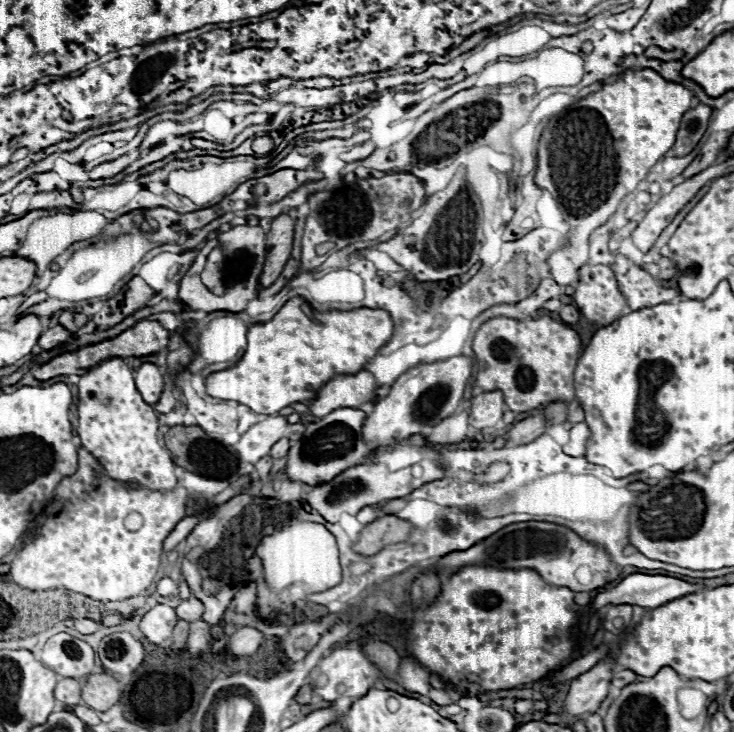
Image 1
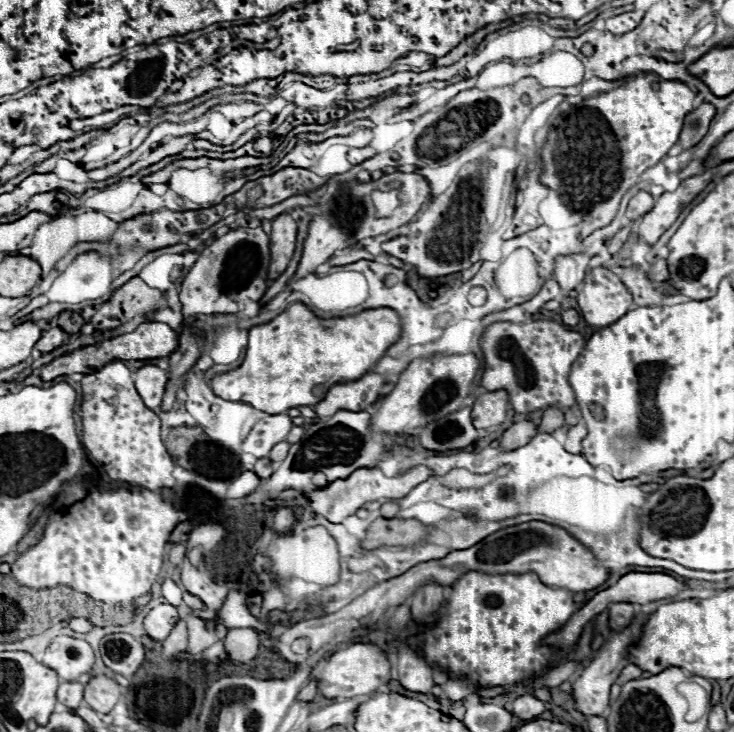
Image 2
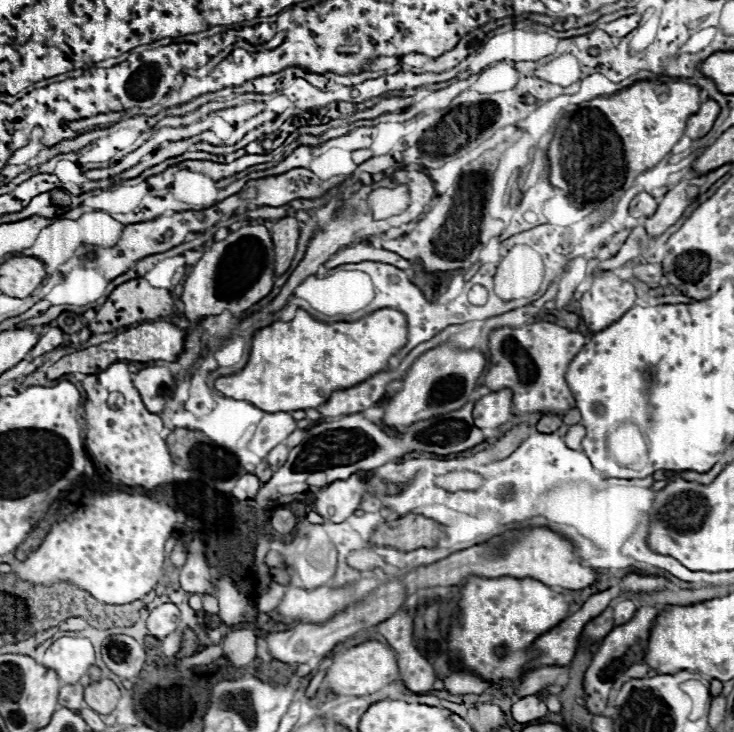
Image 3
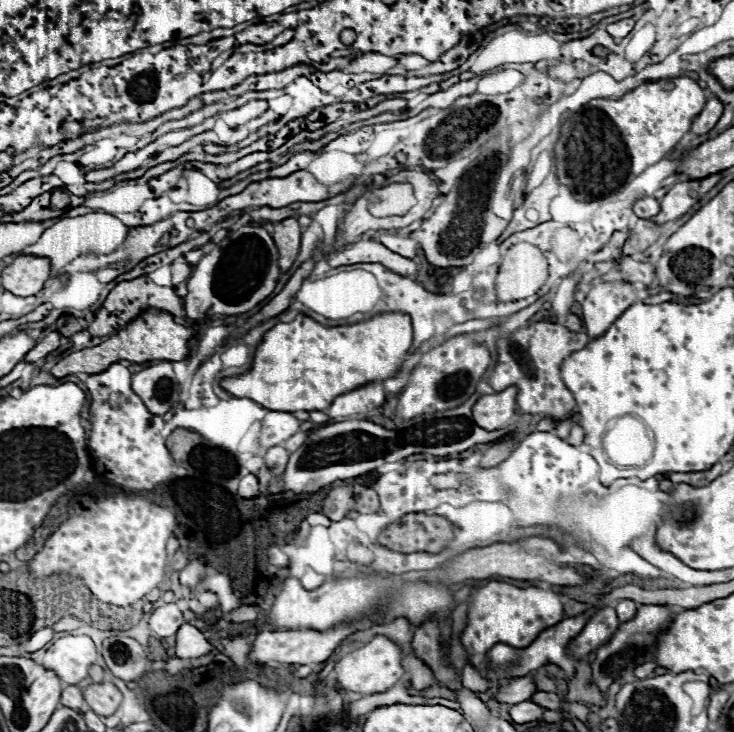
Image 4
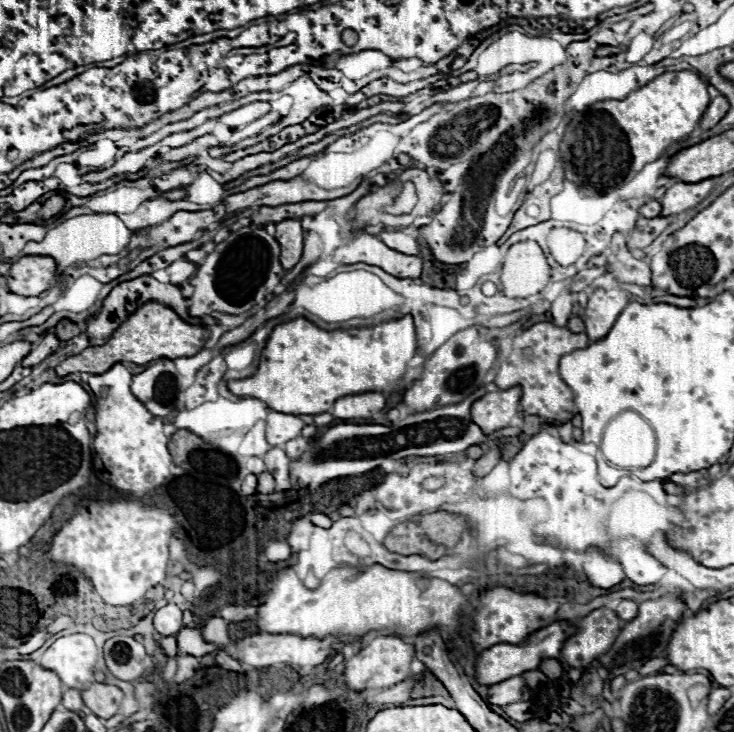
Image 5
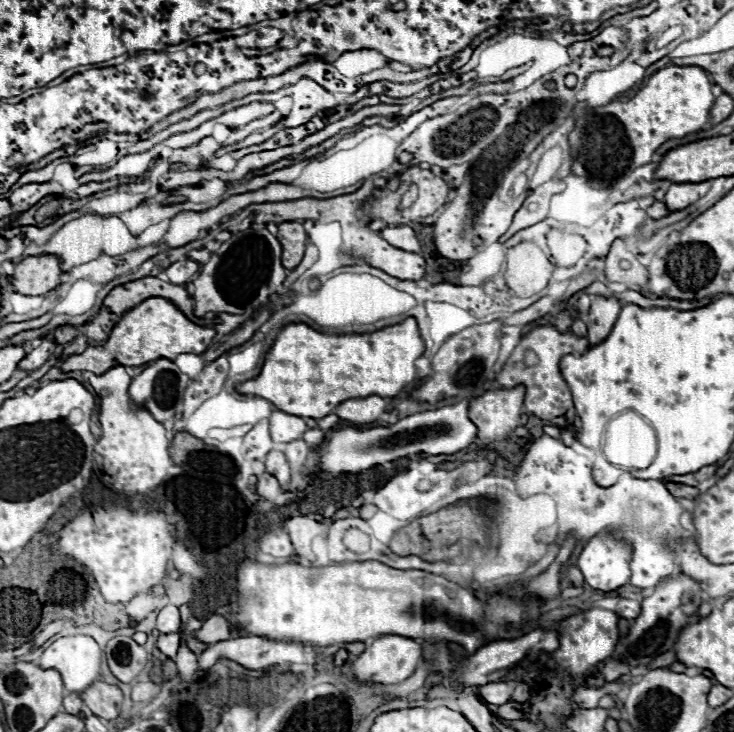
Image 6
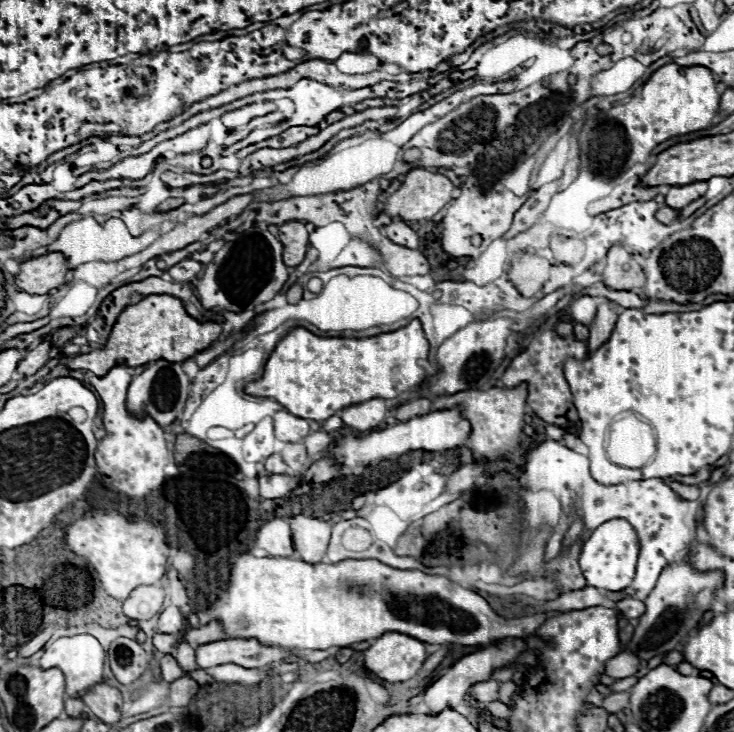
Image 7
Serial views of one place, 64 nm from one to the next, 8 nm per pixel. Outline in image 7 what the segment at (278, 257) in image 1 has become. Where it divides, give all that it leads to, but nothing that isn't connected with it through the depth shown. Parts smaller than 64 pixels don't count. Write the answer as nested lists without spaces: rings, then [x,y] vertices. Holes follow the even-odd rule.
[[[286,222],[280,226],[280,242],[284,244],[284,264],[296,266],[308,250],[308,232],[302,222]]]

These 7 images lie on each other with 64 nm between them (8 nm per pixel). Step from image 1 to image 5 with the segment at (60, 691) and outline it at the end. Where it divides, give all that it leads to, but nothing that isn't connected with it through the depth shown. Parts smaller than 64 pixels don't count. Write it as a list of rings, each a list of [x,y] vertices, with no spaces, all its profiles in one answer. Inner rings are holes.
[[[66,688],[64,690],[64,698],[62,698],[62,706],[68,708],[68,710],[72,710],[72,712],[80,712],[82,706],[84,706],[84,702],[80,698],[80,690]]]

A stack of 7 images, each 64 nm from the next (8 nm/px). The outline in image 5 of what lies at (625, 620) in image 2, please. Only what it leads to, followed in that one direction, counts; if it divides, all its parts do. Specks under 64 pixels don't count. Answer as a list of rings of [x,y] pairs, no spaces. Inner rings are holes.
[[[622,600],[620,606],[616,608],[616,614],[622,618],[622,620],[632,620],[636,614],[638,614],[638,604],[632,602],[632,600]]]

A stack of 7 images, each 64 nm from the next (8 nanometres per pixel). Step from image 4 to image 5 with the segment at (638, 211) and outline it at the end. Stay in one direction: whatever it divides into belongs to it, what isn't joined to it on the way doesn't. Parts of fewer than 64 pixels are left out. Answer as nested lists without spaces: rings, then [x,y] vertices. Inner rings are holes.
[[[650,200],[650,202],[642,204],[642,206],[638,208],[638,212],[640,212],[640,216],[644,216],[644,218],[656,218],[656,216],[660,216],[662,206],[660,206],[658,200]]]

